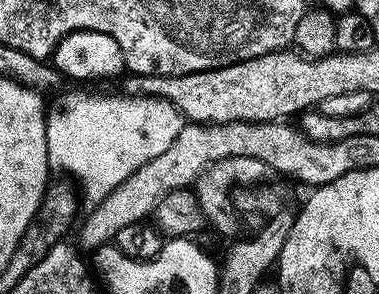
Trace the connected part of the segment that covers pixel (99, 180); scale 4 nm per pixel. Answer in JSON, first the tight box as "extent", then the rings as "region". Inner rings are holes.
{"extent":[45,87,186,206],"region":[[[73,87],[70,93],[57,97],[48,106],[45,115],[45,130],[47,131],[47,155],[49,164],[54,170],[62,169],[74,177],[74,182],[81,181],[79,193],[82,198],[90,201],[90,206],[97,206],[121,183],[145,163],[151,163],[155,155],[163,155],[171,143],[186,125],[181,112],[164,97],[143,97],[140,95],[120,95],[112,97],[109,93],[84,93],[84,88]]]}

